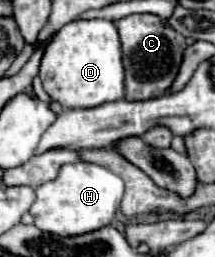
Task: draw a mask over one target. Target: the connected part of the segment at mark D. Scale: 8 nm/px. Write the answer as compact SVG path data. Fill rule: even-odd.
M103 18L73 20L65 24L45 46L39 66L39 78L45 92L61 102L63 108L95 108L103 102L123 100L123 76L125 70L117 28Z

